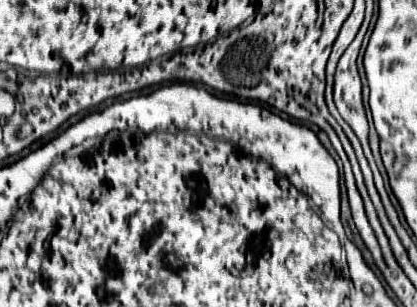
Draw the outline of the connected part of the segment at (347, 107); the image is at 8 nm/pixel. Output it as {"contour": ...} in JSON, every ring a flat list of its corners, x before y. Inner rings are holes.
{"contour":[[358,36,338,62,336,76,334,76,334,102,336,102,340,116,350,124,350,128,362,142,368,162,372,162,374,158,368,146,368,120,366,120,366,112,362,106,362,82,360,82,358,68,356,68,360,44,362,44,362,38]]}

